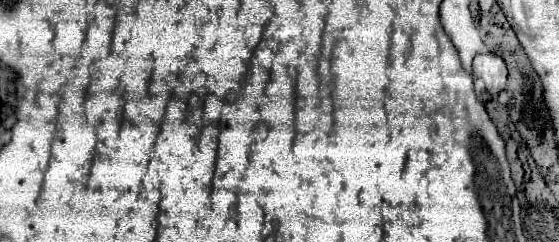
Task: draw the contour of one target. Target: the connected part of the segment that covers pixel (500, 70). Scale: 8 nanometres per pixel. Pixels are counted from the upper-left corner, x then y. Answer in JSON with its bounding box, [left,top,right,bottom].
[473,54,507,94]

